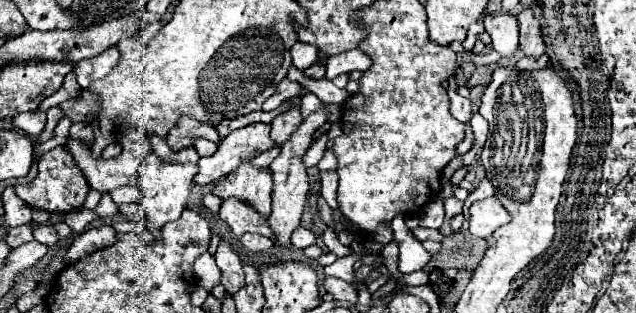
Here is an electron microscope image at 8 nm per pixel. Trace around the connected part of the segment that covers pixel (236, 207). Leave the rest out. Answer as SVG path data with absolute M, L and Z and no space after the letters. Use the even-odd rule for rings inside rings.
M229 197L223 201L219 217L231 227L231 231L241 237L243 233L259 233L263 237L269 237L271 241L277 243L273 229L267 225L267 217L257 213L247 201L241 201L237 197Z

